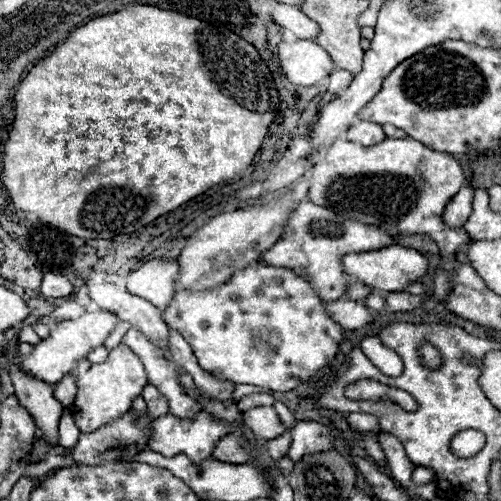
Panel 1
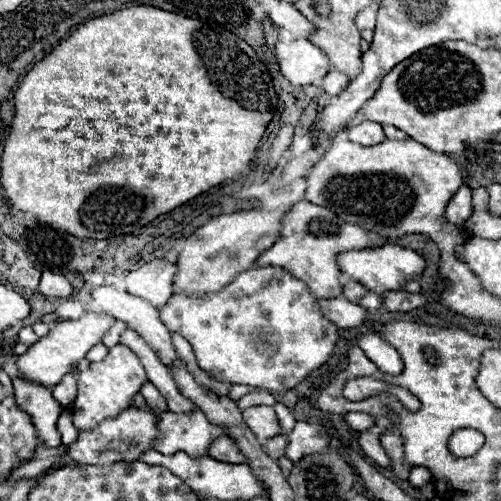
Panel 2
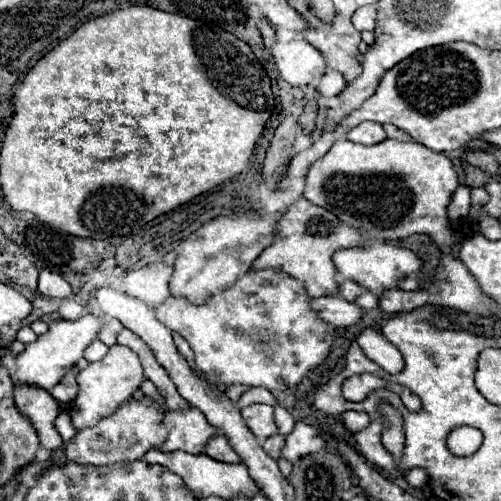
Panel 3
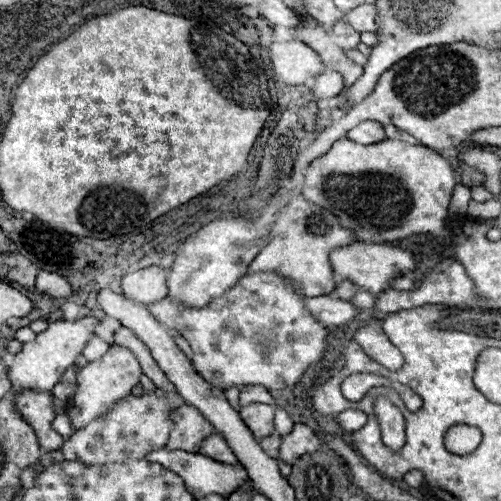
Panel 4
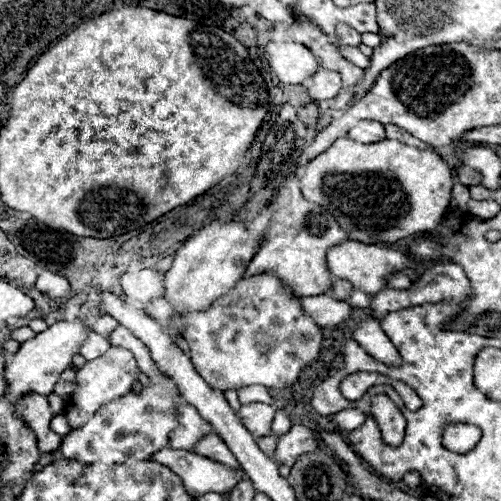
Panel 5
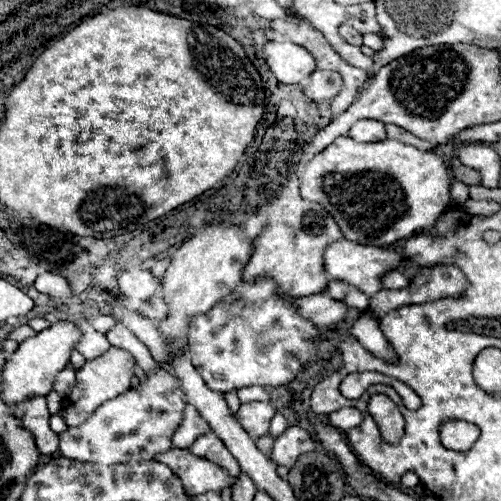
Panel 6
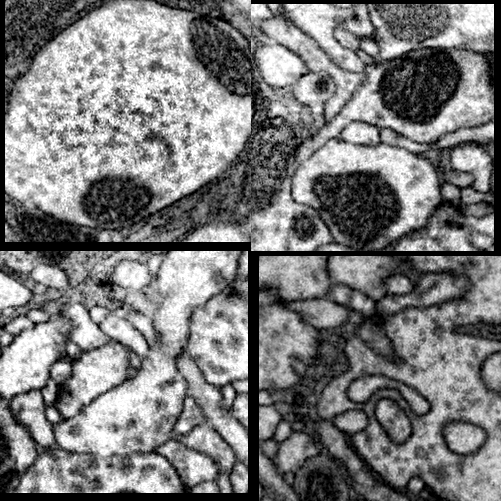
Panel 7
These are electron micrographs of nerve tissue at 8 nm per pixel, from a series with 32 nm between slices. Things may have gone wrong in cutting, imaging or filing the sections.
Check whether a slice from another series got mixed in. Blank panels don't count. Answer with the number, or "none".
none

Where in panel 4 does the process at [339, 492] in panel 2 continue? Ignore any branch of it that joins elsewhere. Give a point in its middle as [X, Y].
[320, 480]

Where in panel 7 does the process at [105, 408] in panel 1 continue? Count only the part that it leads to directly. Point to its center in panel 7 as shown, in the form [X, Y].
[104, 368]

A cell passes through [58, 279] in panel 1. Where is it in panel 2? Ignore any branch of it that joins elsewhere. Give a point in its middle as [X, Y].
[54, 286]

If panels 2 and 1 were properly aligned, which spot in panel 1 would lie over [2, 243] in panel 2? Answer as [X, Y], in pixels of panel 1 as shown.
[2, 243]

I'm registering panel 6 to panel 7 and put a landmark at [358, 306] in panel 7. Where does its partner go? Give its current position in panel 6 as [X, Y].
[350, 301]

